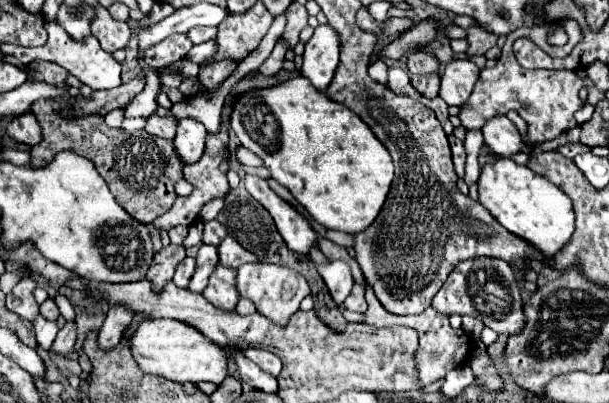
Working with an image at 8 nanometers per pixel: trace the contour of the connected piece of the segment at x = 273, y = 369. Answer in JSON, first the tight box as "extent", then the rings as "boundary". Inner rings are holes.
{"extent":[243,350,281,376],"boundary":[[[247,350],[247,352],[243,352],[251,362],[255,362],[259,368],[263,368],[265,372],[269,372],[269,374],[273,374],[273,376],[279,376],[279,372],[281,372],[281,360],[279,360],[279,356],[275,356],[275,354],[271,354],[271,352],[267,352],[267,350]]]}

